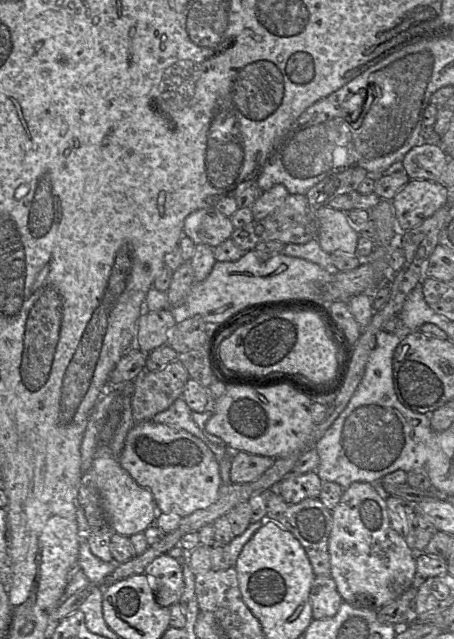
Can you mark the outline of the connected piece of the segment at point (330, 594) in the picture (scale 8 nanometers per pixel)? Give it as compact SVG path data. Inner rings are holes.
M315 576L310 592L313 619L333 617L342 601L332 576Z

